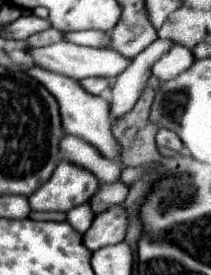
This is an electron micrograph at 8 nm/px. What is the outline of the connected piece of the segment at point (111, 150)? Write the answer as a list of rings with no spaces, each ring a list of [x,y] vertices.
[[[40,67],[28,69],[28,75],[34,77],[38,83],[42,83],[58,99],[62,125],[64,125],[66,133],[86,139],[92,147],[98,147],[98,151],[102,151],[102,155],[106,155],[106,159],[114,159],[114,163],[118,163],[118,143],[114,143],[114,135],[110,135],[112,119],[110,119],[110,101],[108,99],[90,95],[90,93],[82,91],[78,81],[52,73],[52,71],[46,71],[46,69],[40,69]]]

